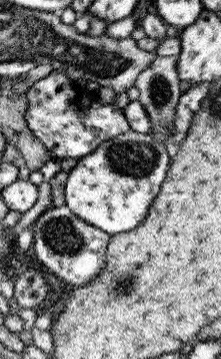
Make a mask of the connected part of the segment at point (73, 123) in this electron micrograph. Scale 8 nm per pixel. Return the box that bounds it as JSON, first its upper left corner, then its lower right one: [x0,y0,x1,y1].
[25,70,131,161]

